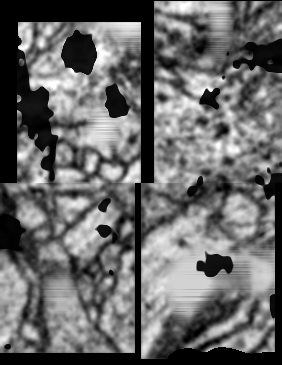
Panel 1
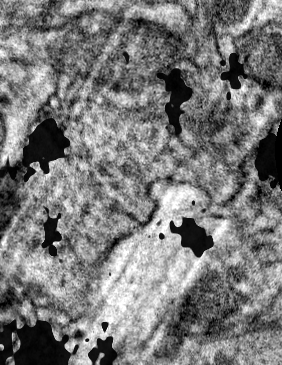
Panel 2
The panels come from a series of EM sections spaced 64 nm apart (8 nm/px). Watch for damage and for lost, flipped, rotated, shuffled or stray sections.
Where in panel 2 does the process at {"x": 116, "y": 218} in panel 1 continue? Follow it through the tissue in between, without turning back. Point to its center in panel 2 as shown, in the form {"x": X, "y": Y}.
{"x": 18, "y": 104}

